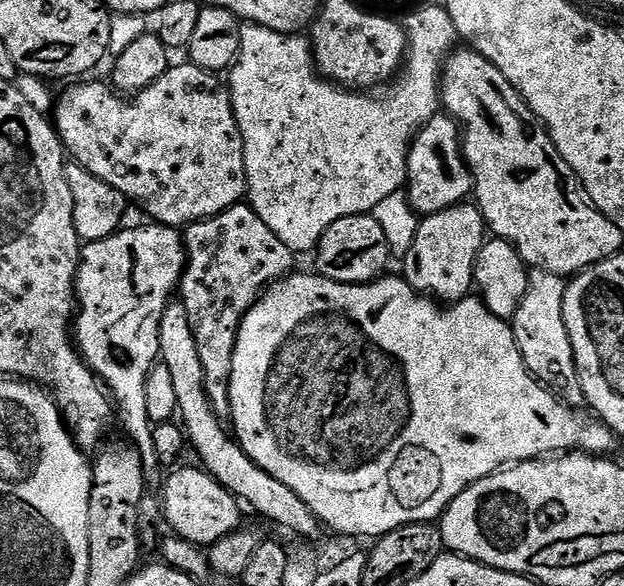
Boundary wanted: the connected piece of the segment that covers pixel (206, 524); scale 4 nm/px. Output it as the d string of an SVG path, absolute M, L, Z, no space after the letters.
M175 468L174 474L165 478L160 490L162 496L162 513L166 521L171 525L173 532L186 541L199 547L214 545L224 535L235 533L243 524L243 506L237 497L232 496L215 477L211 477L205 469Z

